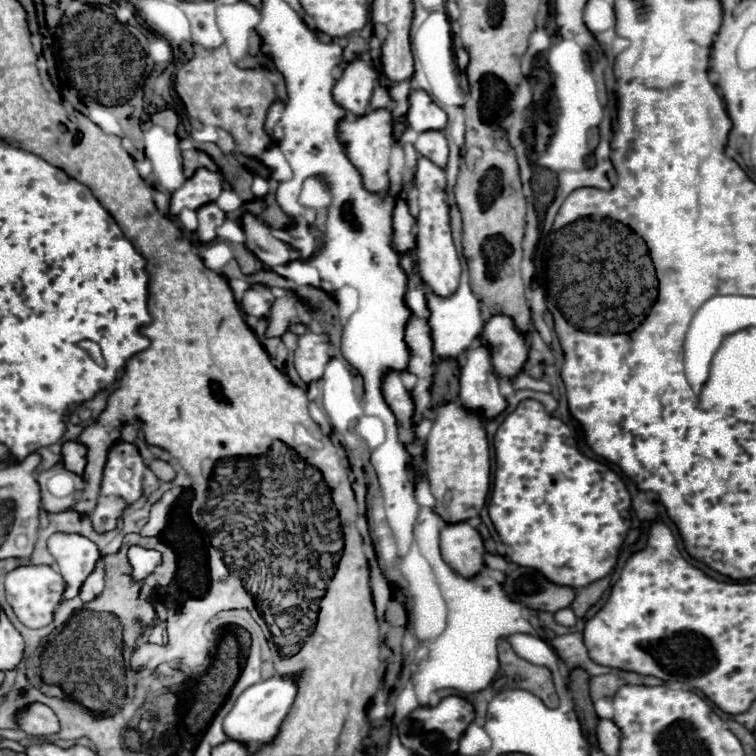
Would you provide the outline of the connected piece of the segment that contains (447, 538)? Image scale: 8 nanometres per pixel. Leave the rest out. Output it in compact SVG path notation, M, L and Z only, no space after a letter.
M469 522L445 524L441 530L443 560L463 576L475 576L483 570L485 546L479 532Z

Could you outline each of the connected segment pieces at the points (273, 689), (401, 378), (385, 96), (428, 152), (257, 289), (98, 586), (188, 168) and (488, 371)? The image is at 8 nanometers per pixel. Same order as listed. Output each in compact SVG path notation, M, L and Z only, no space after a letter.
M273 674L271 678L249 686L237 698L231 712L225 716L225 722L223 722L225 734L233 740L245 740L245 744L249 744L249 746L267 744L269 740L273 740L273 736L277 736L279 726L281 726L283 718L287 716L295 696L297 696L297 682L293 678L281 676L281 674Z
M407 370L402 372L387 372L381 382L383 398L391 412L397 418L397 430L399 430L399 440L409 446L415 440L415 428L413 428L413 399L411 390L417 382L417 377Z
M377 84L377 88L373 90L373 96L371 96L371 108L373 110L379 110L379 108L391 110L393 108L393 102L389 100L389 92L385 92L385 88L381 88L379 84Z
M423 132L419 134L419 140L415 142L415 150L435 162L437 166L445 168L447 158L449 158L449 146L447 140L443 138L443 132Z
M255 284L251 286L241 300L241 308L247 316L255 316L255 318L265 318L269 314L269 308L273 304L273 296L271 290L263 284Z
M99 560L97 564L95 564L95 570L87 576L87 580L83 582L83 586L81 586L81 592L79 592L79 598L83 600L83 602L89 602L89 600L93 600L93 598L97 598L101 592L103 592L103 580L105 580L105 574L103 574L103 566L105 562L103 560Z
M185 150L185 152L183 152L183 166L185 166L185 176L191 178L191 176L195 174L195 170L199 168L197 150Z
M483 344L467 348L461 366L461 404L465 404L465 408L485 408L485 418L501 414L507 402L499 392L497 378L491 364L491 348Z

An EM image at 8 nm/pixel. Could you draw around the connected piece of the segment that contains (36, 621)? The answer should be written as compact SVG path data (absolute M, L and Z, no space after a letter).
M19 566L7 574L5 580L7 602L13 606L17 618L29 628L43 628L53 620L55 608L65 592L65 580L51 566Z

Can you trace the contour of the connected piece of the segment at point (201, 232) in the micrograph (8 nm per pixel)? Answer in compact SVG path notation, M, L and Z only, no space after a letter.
M205 204L205 208L197 210L199 216L199 228L197 238L199 242L211 242L217 238L217 228L225 222L225 212L217 204Z

